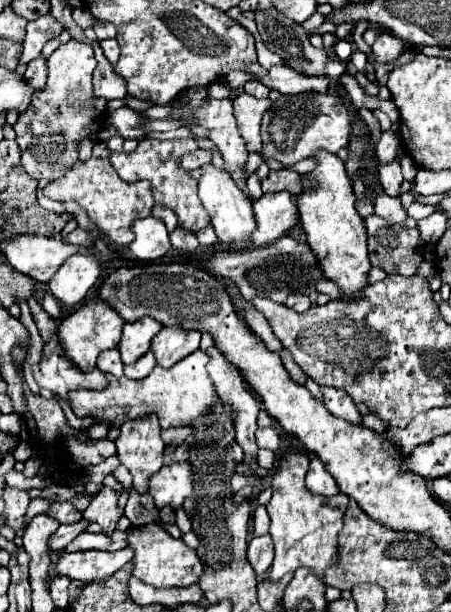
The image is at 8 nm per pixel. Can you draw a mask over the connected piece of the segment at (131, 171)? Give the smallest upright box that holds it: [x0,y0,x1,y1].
[111,138,209,232]

